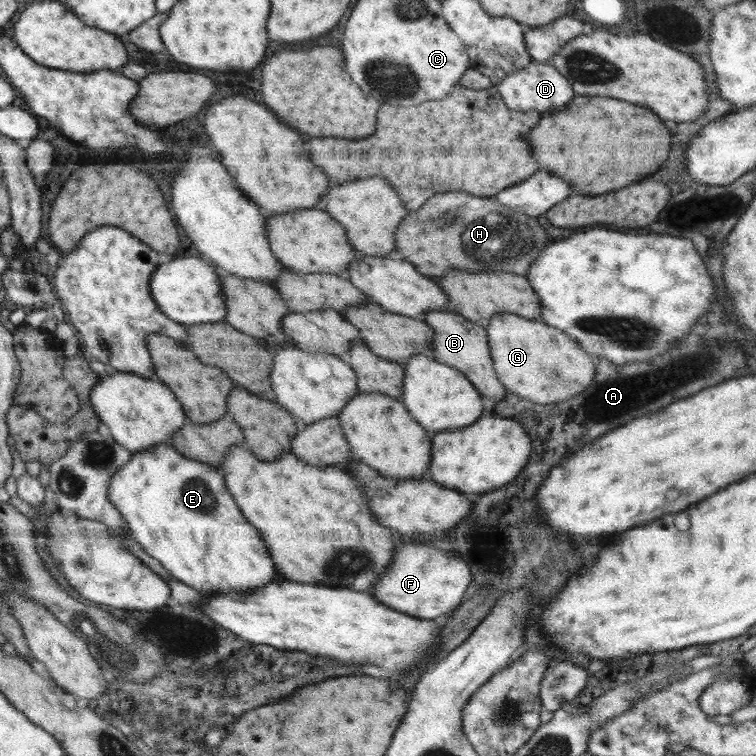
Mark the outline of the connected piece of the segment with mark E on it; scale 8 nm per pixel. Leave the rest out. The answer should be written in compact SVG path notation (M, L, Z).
M168 443L157 444L135 452L132 459L112 476L108 496L125 520L132 538L141 544L144 552L156 558L169 574L201 595L220 594L227 590L254 594L267 582L279 577L282 579L273 560L270 560L266 546L260 550L258 530L240 514L240 507L224 484L222 468L187 458Z

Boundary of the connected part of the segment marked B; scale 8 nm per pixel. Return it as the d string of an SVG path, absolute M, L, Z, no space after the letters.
M451 310L428 312L422 316L422 320L434 332L433 354L438 362L452 366L464 374L484 400L492 400L496 404L506 396L506 390L500 384L493 367L487 330L484 327Z

